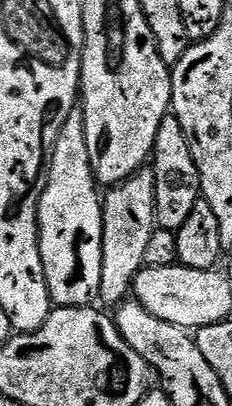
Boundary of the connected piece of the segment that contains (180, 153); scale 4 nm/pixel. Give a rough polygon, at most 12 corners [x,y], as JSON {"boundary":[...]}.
{"boundary":[[173,113],[157,129],[155,222],[176,232],[201,197]]}

